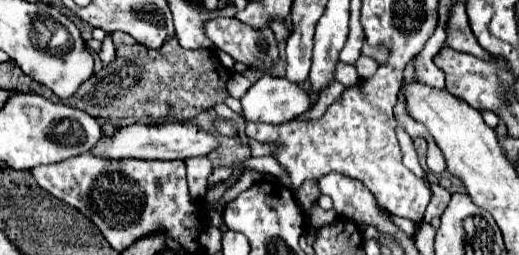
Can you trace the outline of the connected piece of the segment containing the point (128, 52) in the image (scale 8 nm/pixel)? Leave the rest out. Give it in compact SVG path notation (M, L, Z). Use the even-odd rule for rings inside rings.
M114 32L116 58L102 66L100 72L92 74L72 98L62 100L94 118L148 118L150 122L160 120L192 120L202 110L222 104L230 94L226 82L230 72L220 64L216 52L208 50L186 50L176 38L170 38L158 50L142 48L130 34Z

